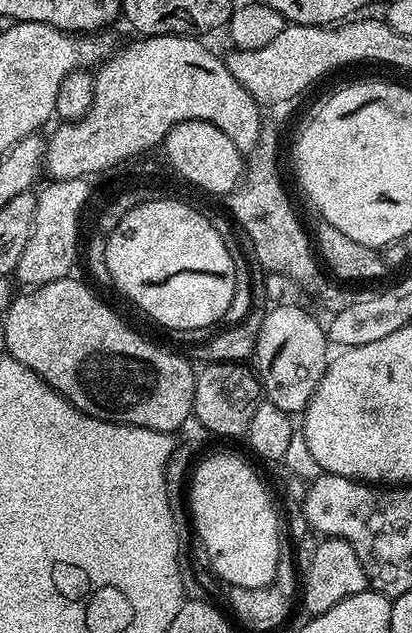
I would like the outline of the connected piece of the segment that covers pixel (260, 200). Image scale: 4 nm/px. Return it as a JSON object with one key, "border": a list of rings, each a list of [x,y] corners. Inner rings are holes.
{"border":[[[261,130],[259,142],[249,154],[245,173],[239,185],[229,195],[232,214],[230,217],[237,226],[239,221],[242,233],[253,244],[257,260],[263,265],[264,271],[271,273],[272,270],[275,274],[284,274],[285,277],[292,278],[297,285],[304,286],[317,301],[323,302],[328,315],[336,314],[344,308],[351,307],[357,294],[356,291],[338,290],[339,286],[334,281],[327,282],[328,275],[317,261],[312,239],[307,239],[307,234],[303,231],[290,200],[287,199],[287,190],[279,179],[279,162],[275,159],[275,153],[281,148],[280,142],[281,138],[271,138],[271,134],[265,134]]]}

